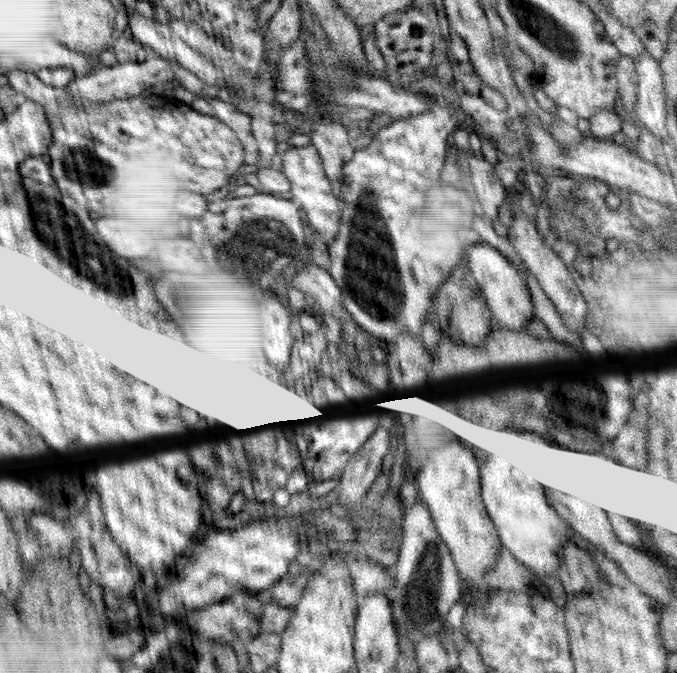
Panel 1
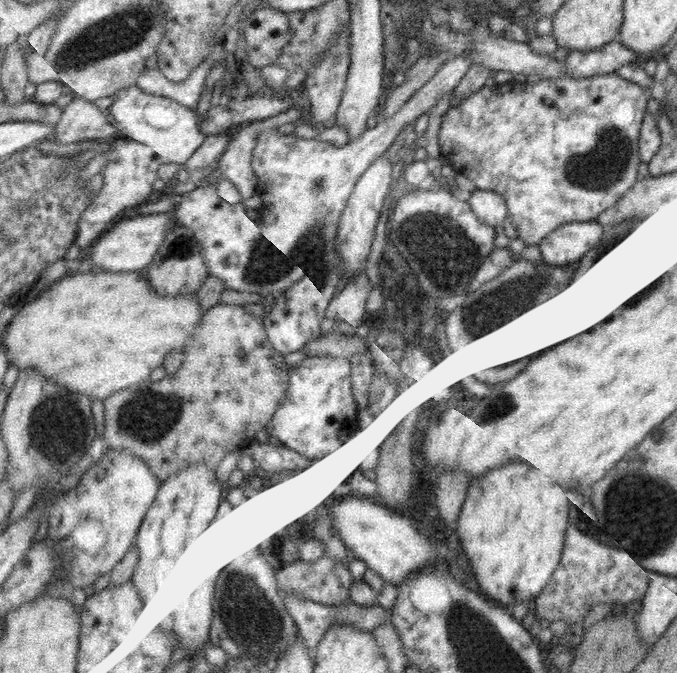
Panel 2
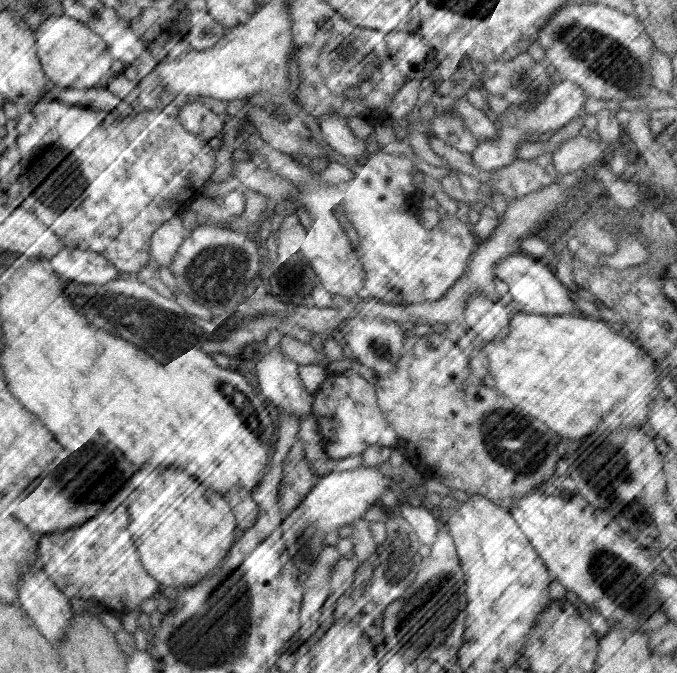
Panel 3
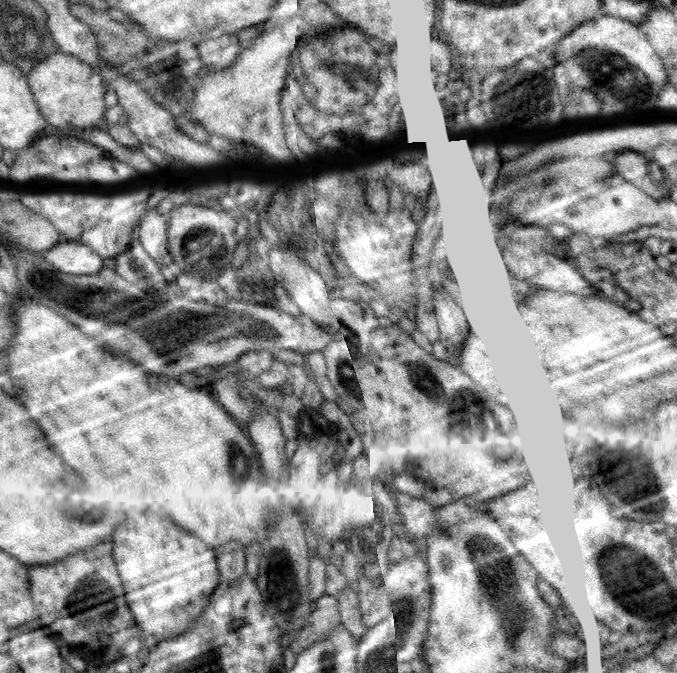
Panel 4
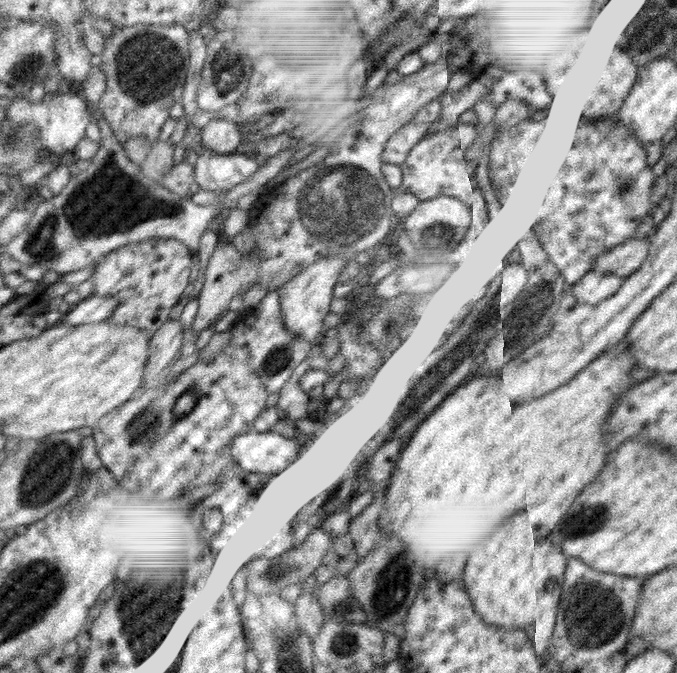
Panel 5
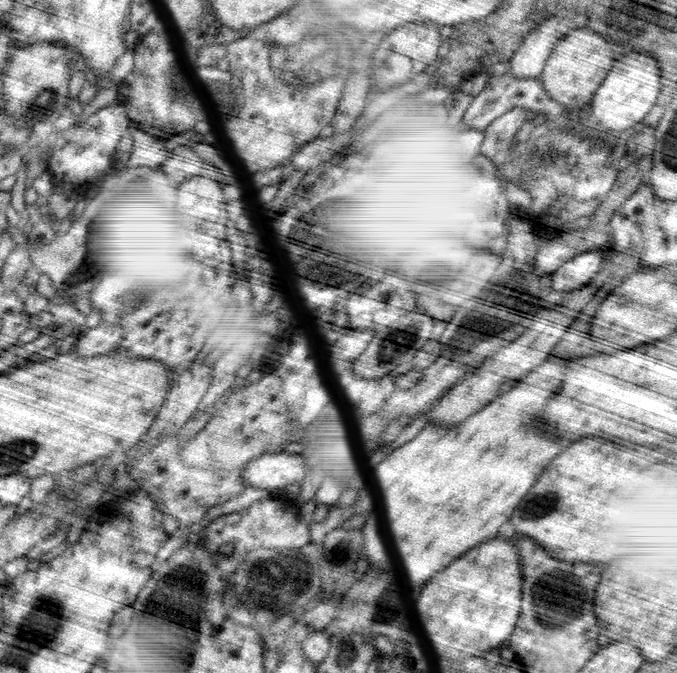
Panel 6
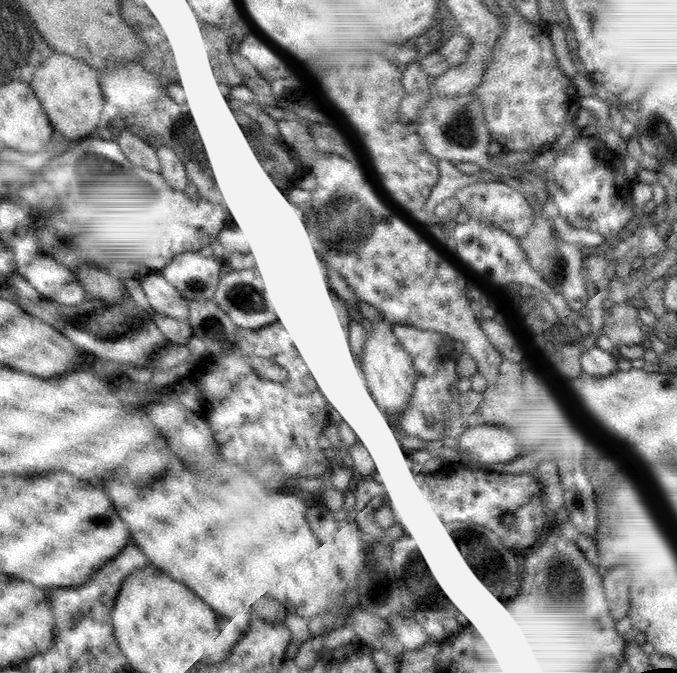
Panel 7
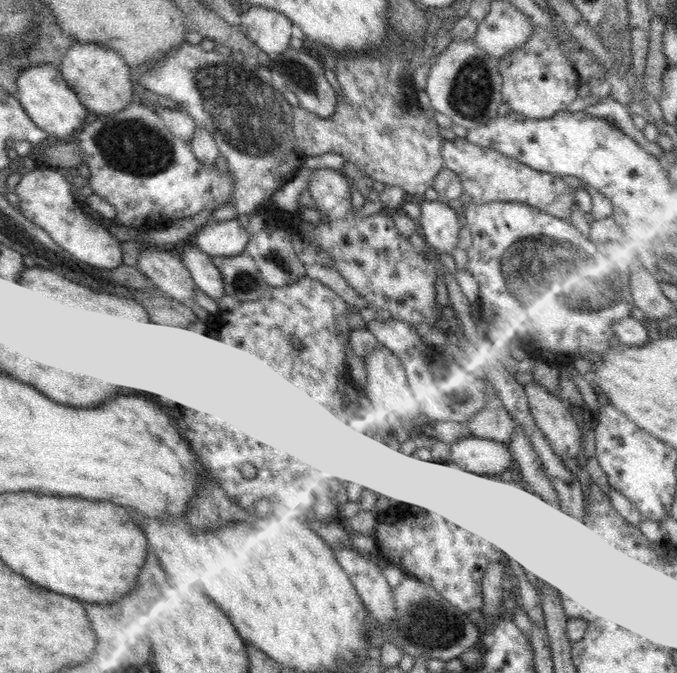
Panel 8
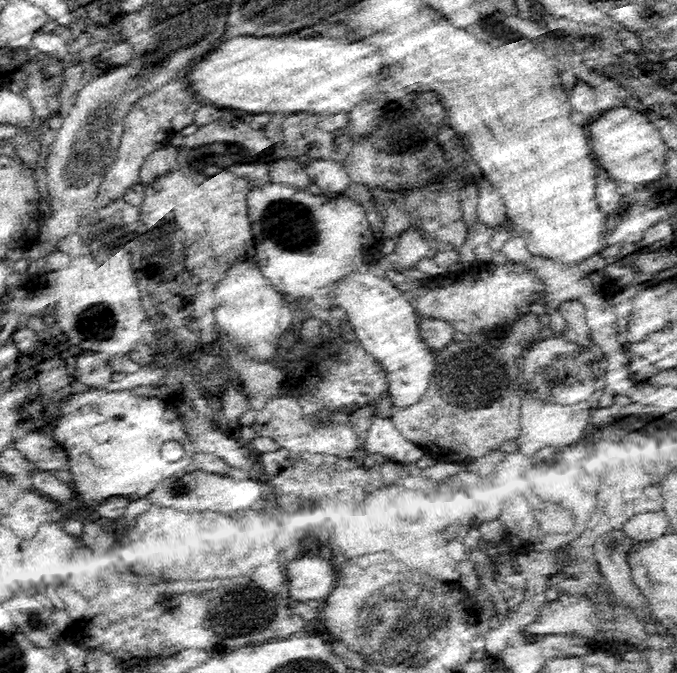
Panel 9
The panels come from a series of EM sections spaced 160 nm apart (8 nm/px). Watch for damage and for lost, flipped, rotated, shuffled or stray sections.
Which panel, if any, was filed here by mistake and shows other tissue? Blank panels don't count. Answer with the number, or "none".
9

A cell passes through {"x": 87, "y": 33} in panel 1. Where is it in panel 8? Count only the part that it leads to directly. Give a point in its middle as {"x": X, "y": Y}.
{"x": 99, "y": 78}

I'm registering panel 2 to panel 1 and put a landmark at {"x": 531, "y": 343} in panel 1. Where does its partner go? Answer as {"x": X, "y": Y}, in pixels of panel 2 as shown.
{"x": 114, "y": 275}

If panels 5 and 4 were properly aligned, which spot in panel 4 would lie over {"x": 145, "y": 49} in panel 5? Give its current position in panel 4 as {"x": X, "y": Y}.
{"x": 526, "y": 80}

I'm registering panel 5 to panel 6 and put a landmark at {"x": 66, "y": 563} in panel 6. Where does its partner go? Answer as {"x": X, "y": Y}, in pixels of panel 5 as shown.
{"x": 42, "y": 539}

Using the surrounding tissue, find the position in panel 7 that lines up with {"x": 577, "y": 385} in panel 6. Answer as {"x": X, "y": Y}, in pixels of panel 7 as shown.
{"x": 60, "y": 402}

